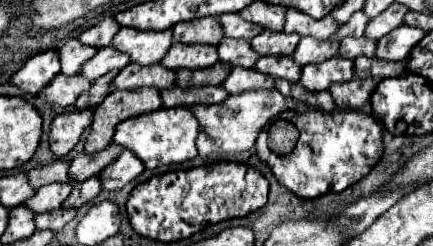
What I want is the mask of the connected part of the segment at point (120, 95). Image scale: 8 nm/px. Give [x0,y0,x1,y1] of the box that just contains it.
[86,87,162,153]

